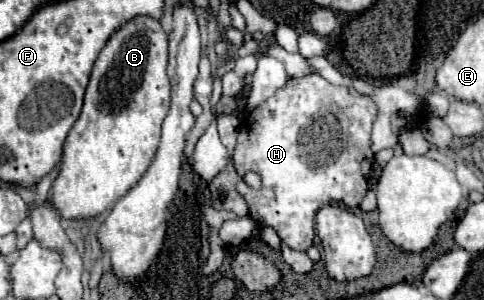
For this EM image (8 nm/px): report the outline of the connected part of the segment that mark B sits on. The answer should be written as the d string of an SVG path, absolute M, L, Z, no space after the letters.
M141 16L131 20L127 26L119 28L101 50L91 80L85 92L85 102L81 116L69 130L61 160L59 174L49 190L49 204L65 220L87 220L95 218L105 208L111 208L129 188L147 172L161 138L161 124L169 112L171 102L171 84L167 78L167 36L161 24L153 18Z

